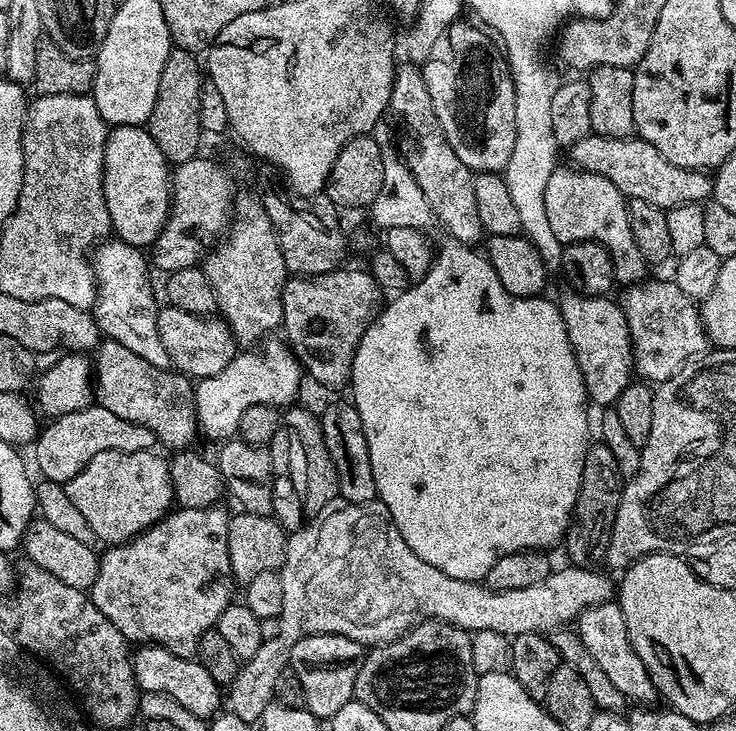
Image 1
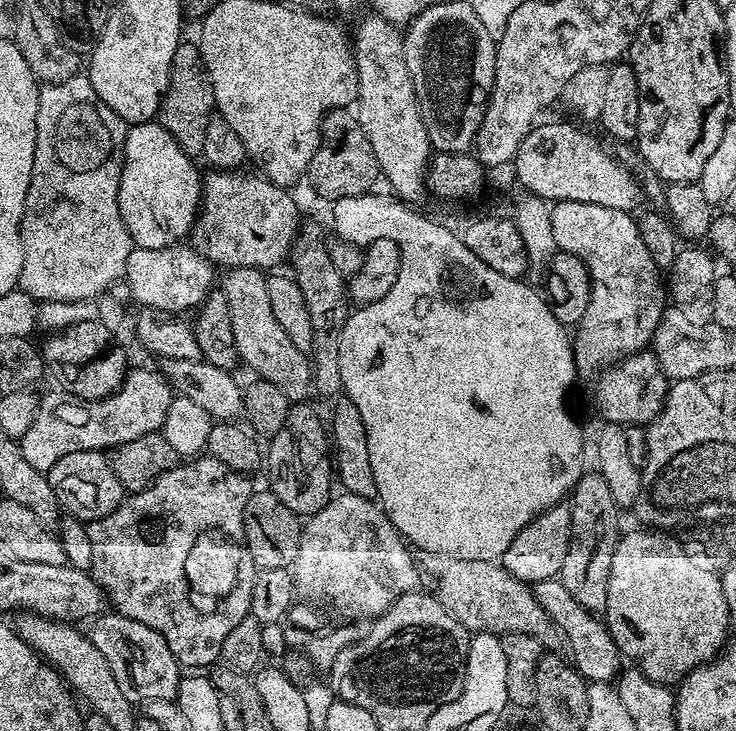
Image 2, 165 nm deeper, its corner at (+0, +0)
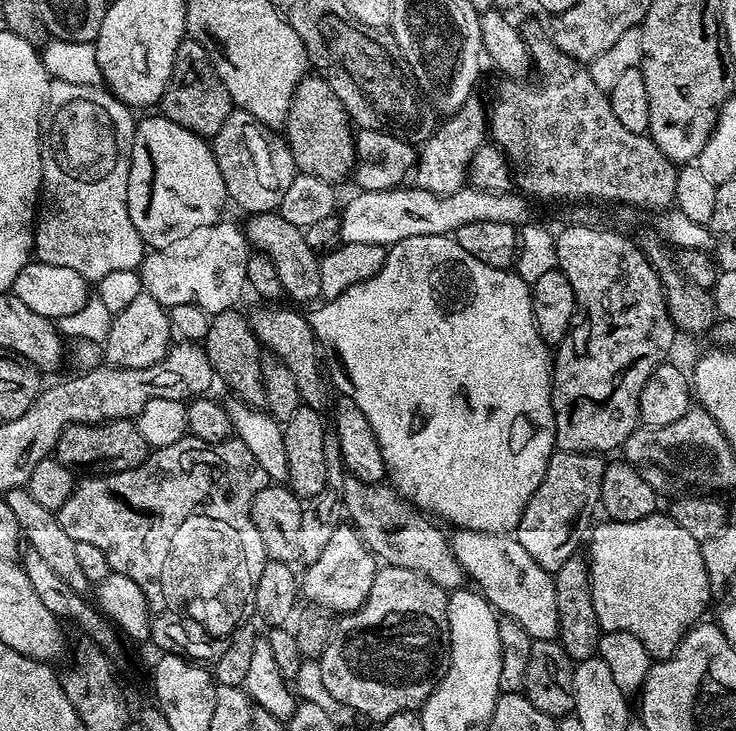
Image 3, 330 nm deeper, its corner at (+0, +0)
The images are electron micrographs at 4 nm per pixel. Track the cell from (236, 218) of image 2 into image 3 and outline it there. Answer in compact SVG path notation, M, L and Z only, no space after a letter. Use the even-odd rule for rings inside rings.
M279 211L257 212L247 217L246 235L249 245L257 252L263 252L274 262L274 270L278 270L280 287L285 297L297 300L300 304L311 305L321 299L320 287L322 274L320 273L320 256L318 252L307 244L305 233L299 227L286 222Z

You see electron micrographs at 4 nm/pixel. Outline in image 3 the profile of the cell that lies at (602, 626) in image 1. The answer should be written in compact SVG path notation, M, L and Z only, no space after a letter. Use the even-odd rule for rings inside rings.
M456 528L450 536L452 553L460 569L464 571L465 577L469 581L473 580L475 587L481 596L496 609L500 616L508 616L526 634L530 634L533 640L556 640L558 626L558 610L556 609L556 599L554 598L554 586L556 585L553 573L547 572L534 558L530 558L525 548L519 544L515 535L506 532L479 532L469 528Z

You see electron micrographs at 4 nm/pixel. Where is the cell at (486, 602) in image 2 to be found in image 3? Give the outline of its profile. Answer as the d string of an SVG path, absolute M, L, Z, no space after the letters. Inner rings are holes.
M347 475L342 498L347 519L352 519L349 520L351 527L359 532L364 545L372 551L377 561L393 568L414 570L430 578L434 586L445 590L455 590L465 583L464 571L454 558L449 537L443 536L425 513L399 496L391 483L371 484Z

